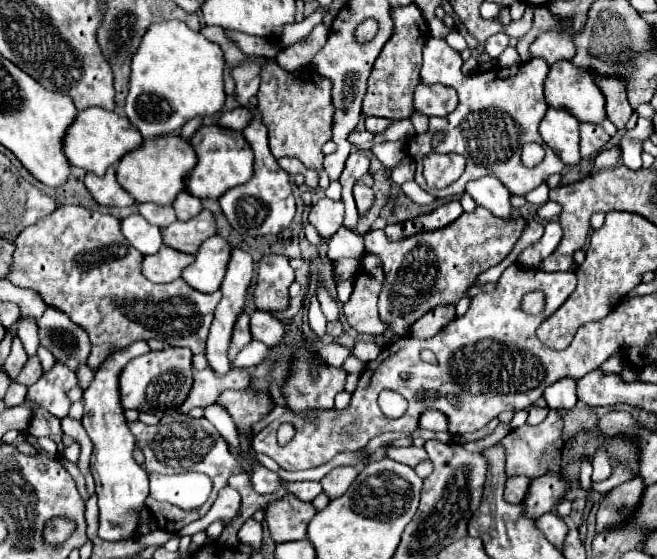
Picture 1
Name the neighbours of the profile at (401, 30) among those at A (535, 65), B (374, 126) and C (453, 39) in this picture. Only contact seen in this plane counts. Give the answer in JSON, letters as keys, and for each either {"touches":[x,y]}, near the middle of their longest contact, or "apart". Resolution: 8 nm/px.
{"A":{"touches":[422,58]},"B":{"touches":[379,116]},"C":"apart"}

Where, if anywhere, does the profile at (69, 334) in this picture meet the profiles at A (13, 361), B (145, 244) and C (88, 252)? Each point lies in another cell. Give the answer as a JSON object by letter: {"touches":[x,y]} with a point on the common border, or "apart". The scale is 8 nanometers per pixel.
{"A":"apart","B":"apart","C":{"touches":[77,325]}}

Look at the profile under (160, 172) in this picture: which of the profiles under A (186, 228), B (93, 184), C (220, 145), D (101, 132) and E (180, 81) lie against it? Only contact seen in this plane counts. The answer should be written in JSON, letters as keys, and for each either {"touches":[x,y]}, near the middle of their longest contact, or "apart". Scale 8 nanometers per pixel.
{"A":"apart","B":{"touches":[122,187]},"C":{"touches":[194,165]},"D":{"touches":[130,151]},"E":{"touches":[160,135]}}

